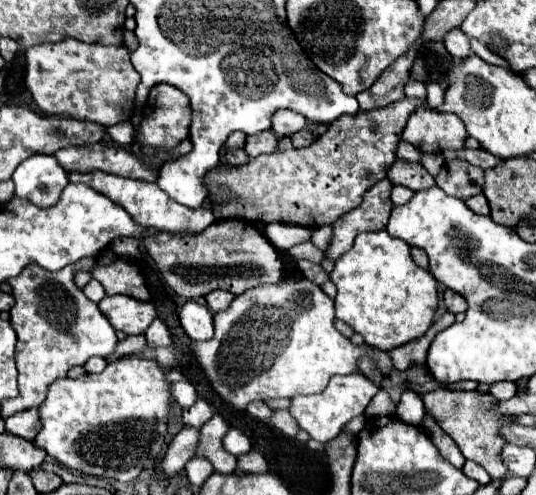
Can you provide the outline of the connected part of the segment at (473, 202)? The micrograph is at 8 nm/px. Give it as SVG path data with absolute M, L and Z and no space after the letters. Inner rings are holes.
M474 195L474 197L466 199L466 205L468 205L474 213L478 213L478 215L488 215L488 213L490 213L490 207L488 207L488 201L486 201L484 195Z

